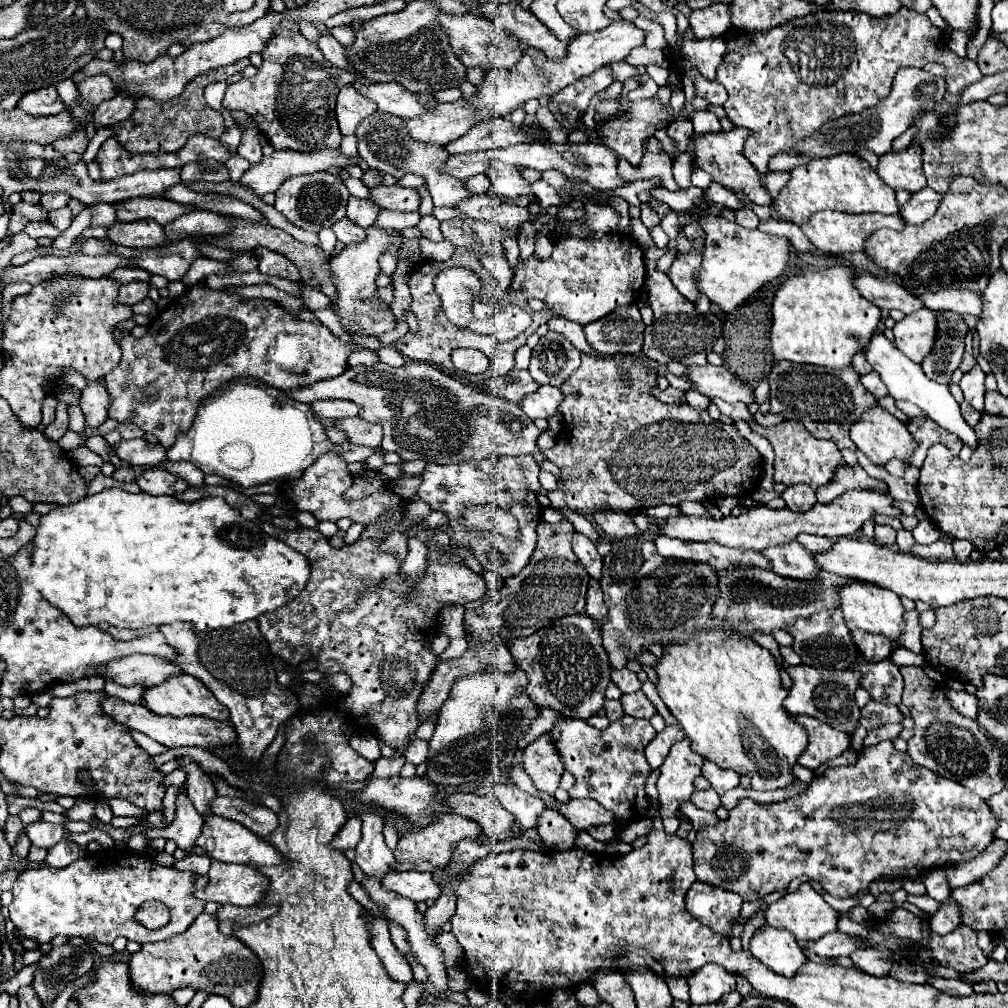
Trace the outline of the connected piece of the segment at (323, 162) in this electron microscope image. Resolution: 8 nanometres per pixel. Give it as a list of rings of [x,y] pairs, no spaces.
[[[322,148],[318,152],[294,152],[294,150],[274,150],[272,156],[264,156],[258,164],[252,164],[242,178],[238,180],[240,186],[248,188],[250,192],[254,192],[256,196],[264,196],[268,192],[276,192],[276,188],[292,176],[302,176],[302,174],[312,174],[312,172],[322,172],[322,170],[330,170],[330,168],[346,168],[346,166],[354,166],[358,164],[356,158],[348,158],[342,154],[340,148]]]

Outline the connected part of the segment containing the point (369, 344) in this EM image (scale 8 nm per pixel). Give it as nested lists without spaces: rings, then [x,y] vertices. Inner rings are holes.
[[[348,332],[348,334],[354,344],[358,344],[366,350],[380,350],[382,348],[382,342],[376,336],[364,336],[364,334],[352,334],[352,332]]]

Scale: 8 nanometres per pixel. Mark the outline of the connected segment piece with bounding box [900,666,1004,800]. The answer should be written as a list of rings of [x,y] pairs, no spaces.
[[[902,666],[900,672],[904,676],[902,702],[910,708],[910,716],[914,720],[914,736],[908,740],[910,758],[924,768],[960,782],[984,800],[1000,792],[1004,788],[1004,776],[1002,754],[996,748],[996,742],[978,726],[976,720],[954,712],[944,696],[944,684],[930,680],[918,666]]]

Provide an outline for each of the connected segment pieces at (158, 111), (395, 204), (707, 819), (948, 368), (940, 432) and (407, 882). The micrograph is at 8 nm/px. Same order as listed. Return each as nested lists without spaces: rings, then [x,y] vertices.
[[[238,60],[238,64],[230,64],[226,68],[216,68],[214,72],[206,72],[206,76],[198,76],[198,80],[192,80],[192,84],[186,86],[186,92],[182,92],[182,96],[176,96],[174,100],[158,102],[154,98],[142,96],[136,102],[136,108],[134,108],[132,116],[128,120],[112,126],[118,142],[122,142],[122,146],[128,152],[144,154],[144,152],[176,152],[194,134],[206,134],[206,136],[212,136],[212,138],[220,138],[220,134],[226,128],[224,118],[222,118],[222,114],[218,114],[216,110],[212,110],[206,104],[204,88],[210,82],[222,82],[228,76],[232,76],[236,72],[242,72],[248,64],[250,64],[250,60]]]
[[[378,186],[370,188],[370,200],[378,208],[386,210],[398,210],[398,212],[414,212],[420,206],[420,196],[414,188],[402,188],[402,186]]]
[[[691,801],[681,803],[680,810],[687,816],[693,826],[686,838],[690,843],[696,840],[696,834],[700,828],[715,824],[719,820],[715,813],[699,809]]]
[[[940,312],[938,336],[926,360],[922,360],[924,374],[930,380],[948,384],[954,370],[958,370],[964,356],[964,338],[970,332],[966,322],[956,312]]]
[[[912,418],[908,422],[908,432],[914,436],[914,440],[916,440],[918,446],[916,446],[914,454],[912,454],[912,458],[906,462],[906,466],[920,468],[922,462],[924,462],[924,458],[926,458],[926,450],[932,444],[938,444],[938,442],[944,444],[944,446],[948,446],[952,450],[952,454],[958,454],[960,448],[962,448],[962,442],[958,442],[958,438],[952,432],[940,428],[930,418]]]
[[[388,872],[382,888],[414,902],[436,900],[440,896],[440,886],[436,886],[430,872]]]

